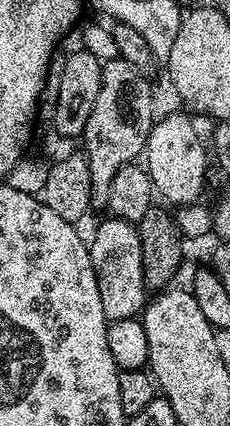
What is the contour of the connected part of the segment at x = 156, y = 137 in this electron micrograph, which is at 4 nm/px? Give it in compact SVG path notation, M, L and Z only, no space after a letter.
M169 114L160 121L154 121L147 137L143 160L154 191L174 206L180 208L192 205L201 198L209 154L204 139L202 142L194 124L187 117Z

